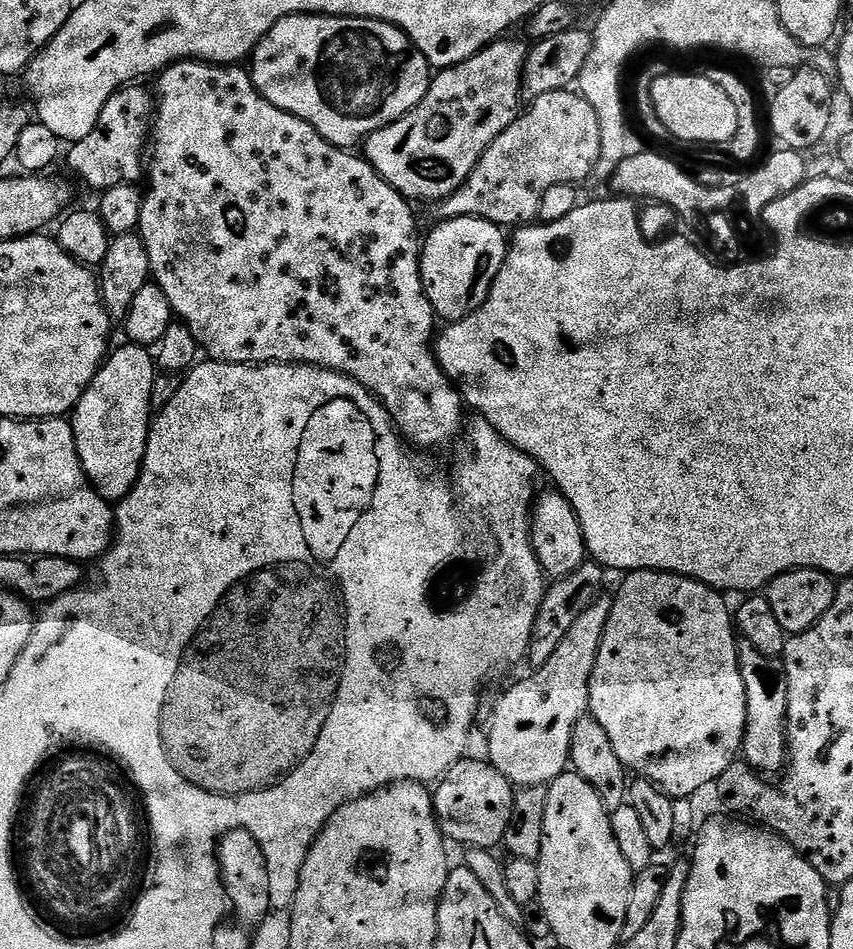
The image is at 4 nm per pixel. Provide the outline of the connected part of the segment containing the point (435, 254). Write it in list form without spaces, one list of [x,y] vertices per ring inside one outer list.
[[[455,216],[452,220],[441,219],[439,223],[429,236],[423,237],[420,249],[420,277],[426,290],[426,298],[430,298],[430,306],[441,321],[465,320],[486,302],[494,278],[498,278],[498,270],[502,270],[504,259],[508,257],[510,240],[507,235],[504,237],[505,229],[501,225],[477,216]]]

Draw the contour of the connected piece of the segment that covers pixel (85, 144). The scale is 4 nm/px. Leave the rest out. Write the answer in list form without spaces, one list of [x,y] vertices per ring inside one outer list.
[[[129,86],[106,102],[100,112],[98,126],[90,130],[86,138],[75,141],[72,148],[67,149],[68,168],[84,184],[97,188],[97,193],[103,194],[107,188],[119,184],[136,184],[146,176],[146,156],[144,147],[149,147],[150,133],[154,128],[154,96],[151,91],[140,86]]]

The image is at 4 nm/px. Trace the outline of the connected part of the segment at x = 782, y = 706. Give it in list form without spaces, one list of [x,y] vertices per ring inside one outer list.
[[[741,639],[736,649],[742,682],[746,686],[746,730],[742,749],[743,763],[753,768],[757,774],[772,778],[775,772],[783,773],[788,763],[788,679],[783,659],[764,656],[758,646]]]

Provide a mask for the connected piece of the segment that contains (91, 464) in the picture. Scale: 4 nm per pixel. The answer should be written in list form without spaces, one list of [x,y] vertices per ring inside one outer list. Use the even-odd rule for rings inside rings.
[[[139,346],[127,347],[120,348],[117,352],[115,349],[100,365],[96,377],[92,379],[70,416],[74,442],[84,473],[96,489],[96,493],[109,502],[119,502],[127,498],[132,492],[132,487],[138,482],[140,468],[144,464],[150,425],[154,419],[151,391],[154,389],[158,369],[153,353]]]

